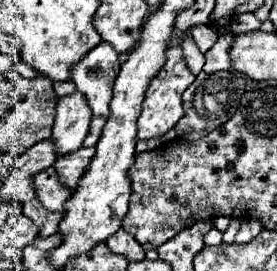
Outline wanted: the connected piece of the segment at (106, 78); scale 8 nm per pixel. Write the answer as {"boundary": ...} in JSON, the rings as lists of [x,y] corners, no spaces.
{"boundary":[[[97,44],[97,48],[93,48],[93,52],[89,52],[81,62],[77,62],[77,70],[71,70],[71,80],[75,82],[77,90],[83,92],[87,96],[87,102],[93,110],[93,118],[91,118],[91,126],[89,126],[89,134],[85,138],[85,146],[95,146],[99,136],[101,136],[101,128],[105,126],[105,120],[109,118],[109,100],[111,100],[111,92],[113,92],[113,82],[117,78],[117,72],[121,68],[119,62],[119,54],[111,48],[111,44]]]}

